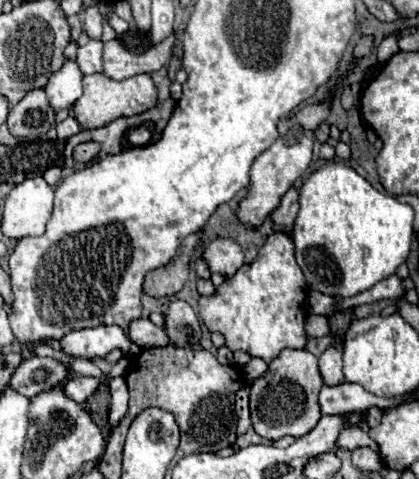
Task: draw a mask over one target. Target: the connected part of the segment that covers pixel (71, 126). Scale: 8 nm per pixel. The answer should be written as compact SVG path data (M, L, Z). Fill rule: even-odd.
M68 115L64 121L56 125L56 131L58 131L58 139L68 139L80 131L80 125L72 115Z

